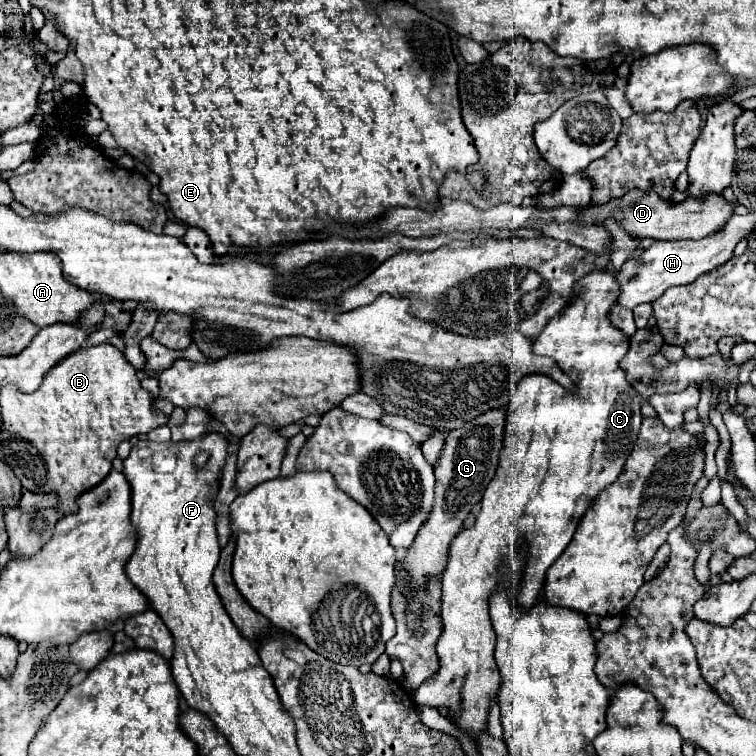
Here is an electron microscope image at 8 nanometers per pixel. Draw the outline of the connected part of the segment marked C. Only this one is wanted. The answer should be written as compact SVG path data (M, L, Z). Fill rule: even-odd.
M596 269L582 277L578 283L586 283L560 315L552 317L542 333L534 339L532 351L536 355L554 357L559 367L576 385L576 391L568 391L550 377L541 374L527 375L516 387L514 399L507 407L507 419L503 448L499 456L494 479L488 483L482 497L482 511L476 525L462 529L452 541L450 561L442 573L442 635L436 643L438 671L416 689L416 703L434 709L446 709L450 721L464 731L470 739L488 727L488 709L500 689L500 673L494 661L494 629L488 615L488 599L496 593L500 583L502 559L512 557L518 541L526 543L528 561L522 571L522 585L518 589L518 603L522 607L534 607L544 585L546 569L562 555L572 541L572 535L592 507L592 501L612 485L624 469L624 463L640 433L640 399L638 393L626 381L626 373L620 367L622 357L630 349L630 337L624 335L610 321L610 311L618 303L620 285L612 273Z

